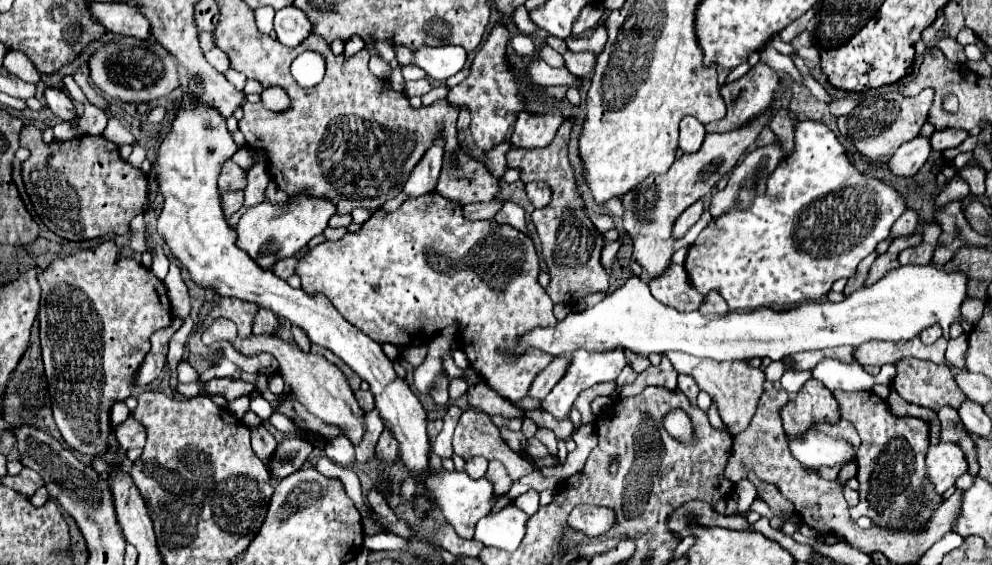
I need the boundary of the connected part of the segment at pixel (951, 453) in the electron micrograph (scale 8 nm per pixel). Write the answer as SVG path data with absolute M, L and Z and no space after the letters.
M938 443L926 453L926 469L936 493L944 493L954 485L958 475L966 473L964 453L954 443Z

